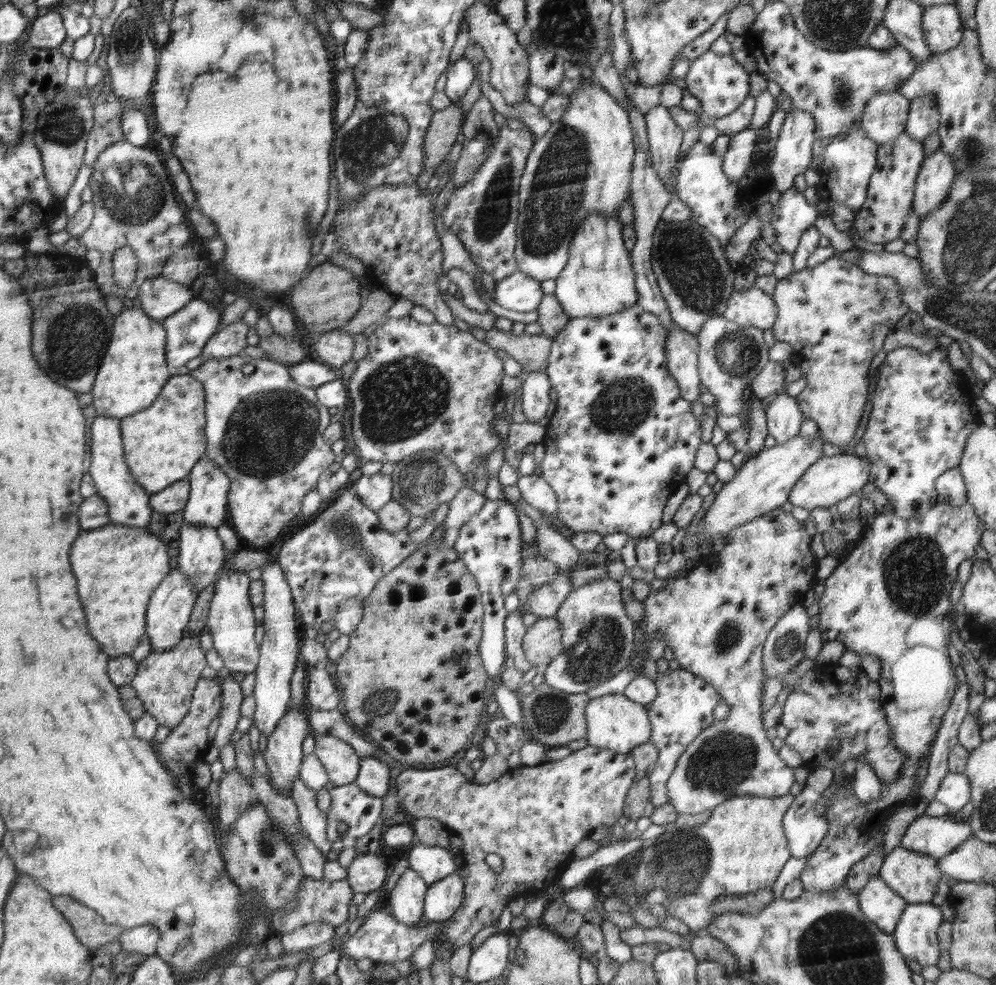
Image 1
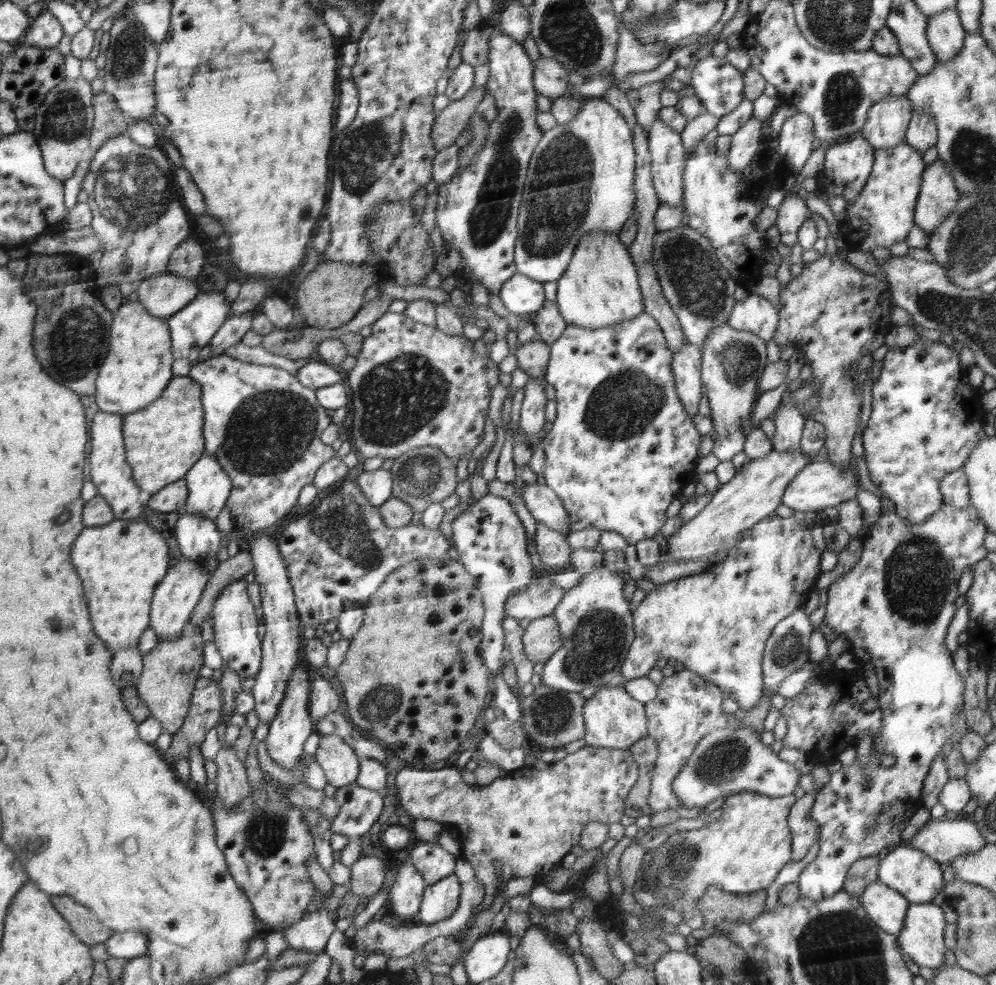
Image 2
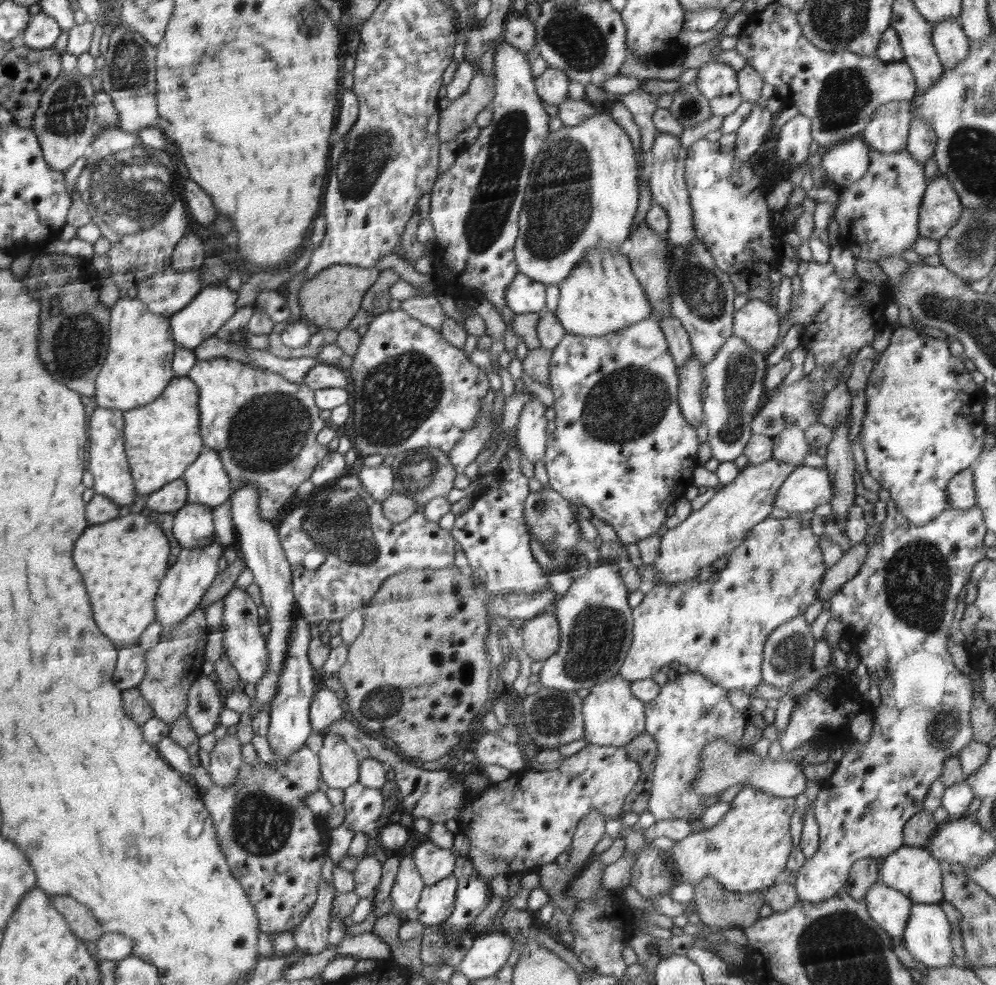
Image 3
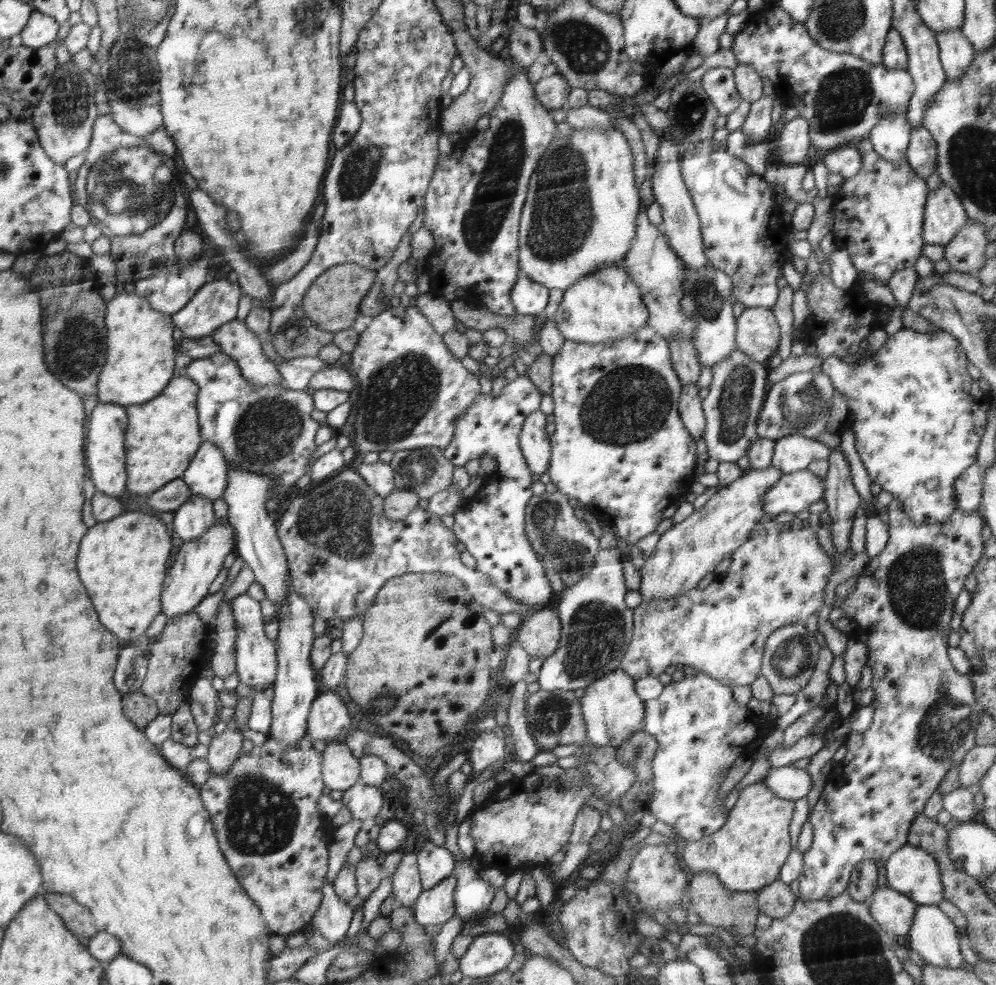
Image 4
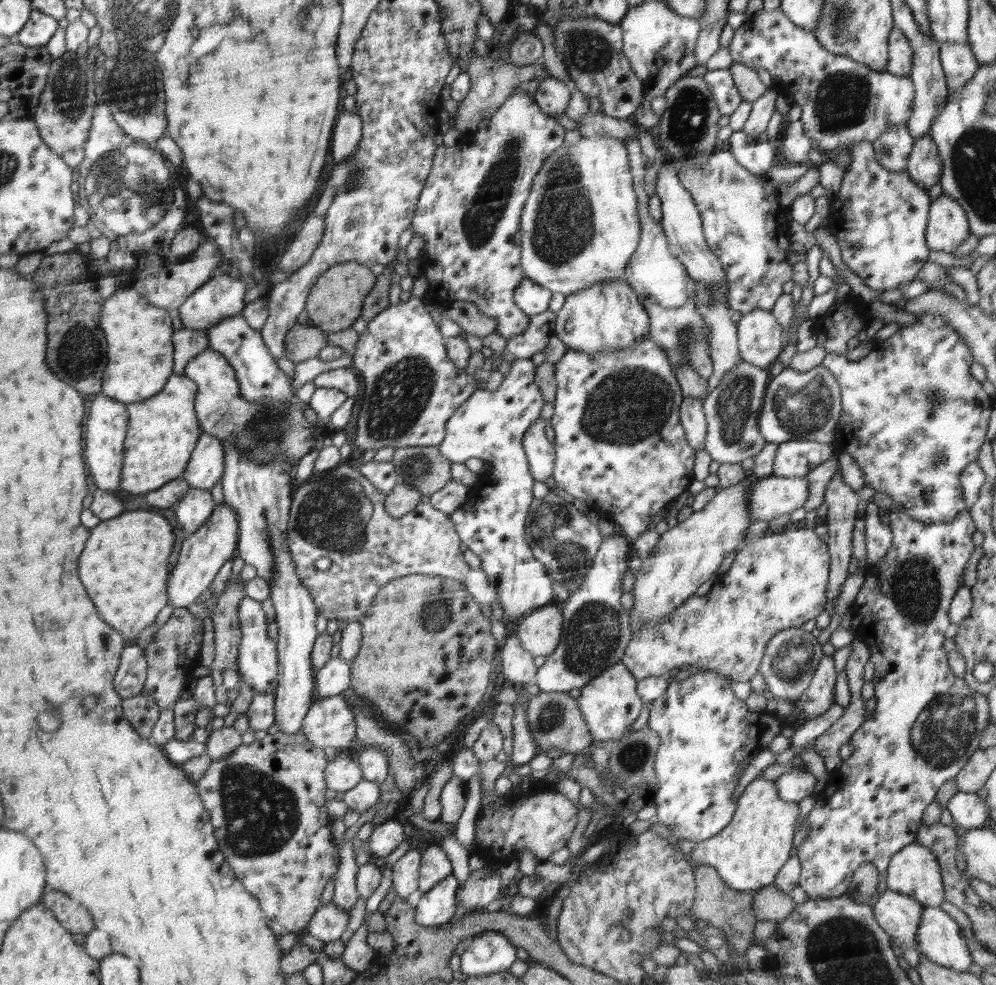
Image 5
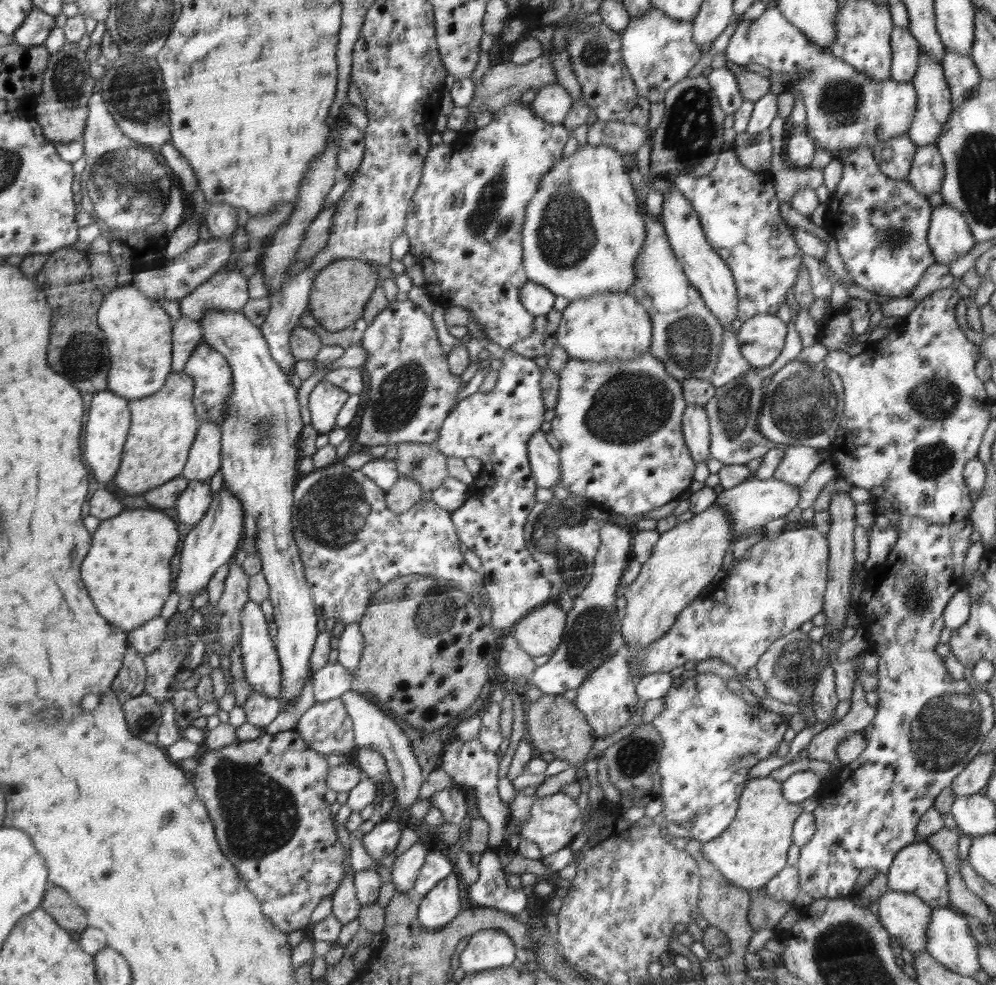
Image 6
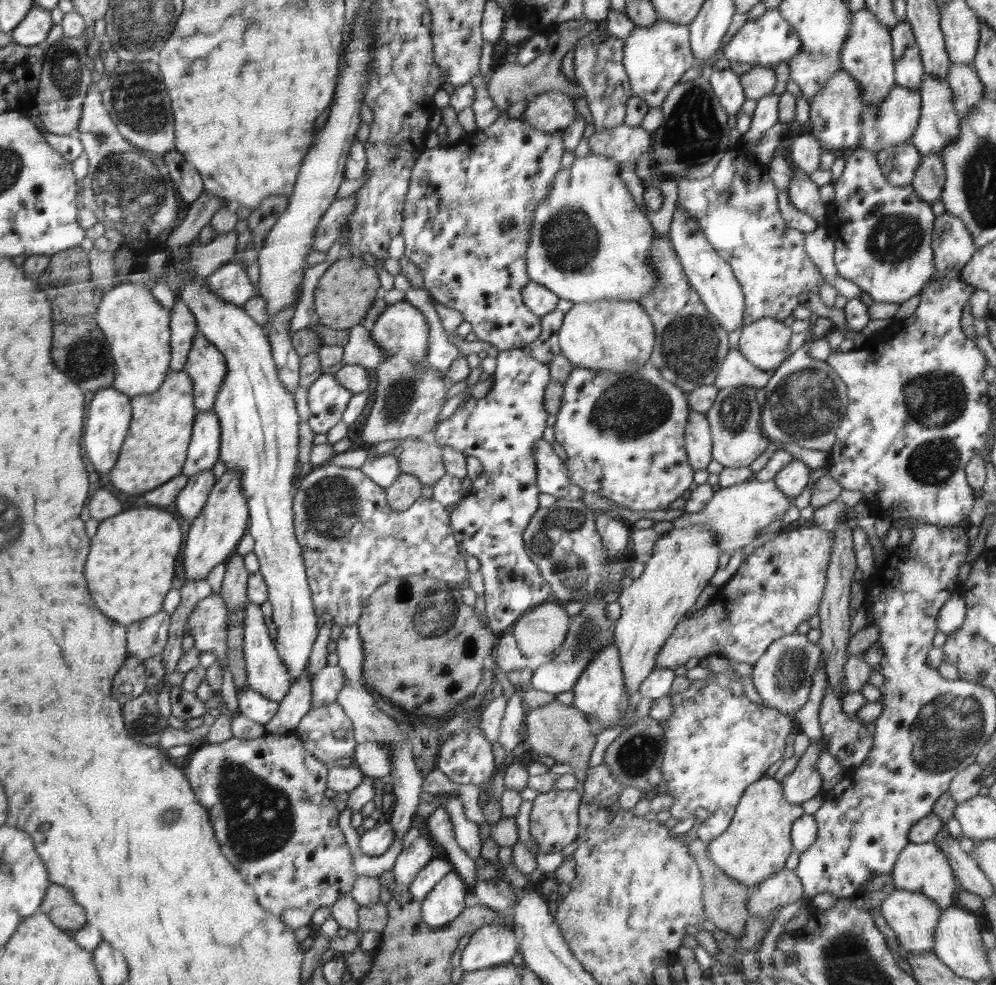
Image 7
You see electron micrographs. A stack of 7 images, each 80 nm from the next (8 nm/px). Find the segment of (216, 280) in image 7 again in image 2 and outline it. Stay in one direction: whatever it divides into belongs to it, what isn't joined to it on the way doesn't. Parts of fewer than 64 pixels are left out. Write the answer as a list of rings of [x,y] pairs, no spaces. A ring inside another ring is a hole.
[[[200,291],[191,304],[180,312],[167,318],[169,330],[172,332],[174,358],[196,358],[199,352],[210,342],[222,323],[230,315],[231,302],[226,300],[224,292]]]

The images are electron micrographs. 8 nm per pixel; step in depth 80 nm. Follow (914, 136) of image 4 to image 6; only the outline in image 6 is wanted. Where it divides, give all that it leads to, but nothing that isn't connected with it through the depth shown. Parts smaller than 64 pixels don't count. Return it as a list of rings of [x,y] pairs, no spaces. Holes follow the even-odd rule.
[[[936,145],[917,147],[908,176],[914,190],[927,197],[941,190],[945,165]]]

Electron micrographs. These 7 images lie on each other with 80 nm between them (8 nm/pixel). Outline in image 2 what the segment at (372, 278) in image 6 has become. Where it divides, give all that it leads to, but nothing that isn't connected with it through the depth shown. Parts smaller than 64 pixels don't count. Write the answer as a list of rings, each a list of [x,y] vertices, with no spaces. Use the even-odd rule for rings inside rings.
[[[341,262],[320,263],[314,271],[311,271],[302,282],[299,283],[295,290],[295,298],[297,300],[297,312],[300,314],[299,321],[308,327],[324,328],[340,328],[354,318],[354,314],[360,310],[362,306],[362,298],[364,298],[364,290],[368,290],[369,286],[376,284],[382,280],[381,268],[376,265],[349,265]]]

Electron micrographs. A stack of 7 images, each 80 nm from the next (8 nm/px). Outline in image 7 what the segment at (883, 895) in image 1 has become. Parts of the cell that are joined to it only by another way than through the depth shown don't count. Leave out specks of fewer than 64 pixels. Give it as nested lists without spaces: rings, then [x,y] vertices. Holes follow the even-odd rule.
[[[898,889],[889,894],[880,907],[882,916],[894,930],[902,948],[914,953],[932,952],[935,945],[935,926],[938,924],[942,907],[922,893]]]

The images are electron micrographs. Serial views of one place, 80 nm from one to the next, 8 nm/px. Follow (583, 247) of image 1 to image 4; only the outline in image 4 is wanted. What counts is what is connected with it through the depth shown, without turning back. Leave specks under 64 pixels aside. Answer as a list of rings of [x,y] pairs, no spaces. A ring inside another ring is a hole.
[[[620,264],[602,266],[586,274],[576,284],[564,290],[553,320],[565,340],[576,342],[608,342],[622,340],[647,325],[649,309],[641,297],[641,289]]]

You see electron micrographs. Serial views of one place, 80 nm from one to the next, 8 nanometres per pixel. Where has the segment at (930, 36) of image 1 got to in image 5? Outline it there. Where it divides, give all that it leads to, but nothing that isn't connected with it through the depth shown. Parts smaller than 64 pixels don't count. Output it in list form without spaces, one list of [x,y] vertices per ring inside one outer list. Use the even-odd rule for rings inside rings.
[[[968,41],[941,43],[939,57],[949,90],[956,90],[968,84],[980,65]]]

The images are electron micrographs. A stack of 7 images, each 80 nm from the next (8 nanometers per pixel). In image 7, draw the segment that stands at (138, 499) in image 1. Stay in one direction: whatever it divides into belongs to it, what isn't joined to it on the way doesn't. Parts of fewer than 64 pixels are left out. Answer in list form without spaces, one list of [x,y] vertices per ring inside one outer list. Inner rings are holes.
[[[110,386],[97,390],[90,402],[89,418],[85,426],[86,456],[94,465],[96,472],[110,472],[116,464],[121,446],[129,434],[131,421],[131,397]]]

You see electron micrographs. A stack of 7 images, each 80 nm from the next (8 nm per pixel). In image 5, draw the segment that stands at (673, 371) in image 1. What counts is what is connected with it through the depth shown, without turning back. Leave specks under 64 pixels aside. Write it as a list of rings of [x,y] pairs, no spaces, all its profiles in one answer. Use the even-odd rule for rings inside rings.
[[[684,395],[680,407],[680,424],[684,427],[687,443],[695,452],[705,448],[707,420],[702,399]]]

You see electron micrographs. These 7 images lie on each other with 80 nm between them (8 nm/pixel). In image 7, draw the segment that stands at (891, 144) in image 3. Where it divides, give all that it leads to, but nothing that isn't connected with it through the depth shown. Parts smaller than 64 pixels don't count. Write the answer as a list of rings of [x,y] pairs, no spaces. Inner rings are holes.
[[[904,144],[882,150],[876,156],[886,181],[894,186],[908,186],[914,179],[921,155],[912,144]]]

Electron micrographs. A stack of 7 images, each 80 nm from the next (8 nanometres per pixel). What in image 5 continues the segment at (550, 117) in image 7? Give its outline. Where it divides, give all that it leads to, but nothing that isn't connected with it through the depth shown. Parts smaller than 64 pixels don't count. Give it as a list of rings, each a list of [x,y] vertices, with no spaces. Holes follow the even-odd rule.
[[[548,76],[540,81],[539,87],[534,92],[534,100],[538,107],[542,108],[550,117],[562,115],[570,100],[570,90],[566,88],[564,81],[554,80]]]

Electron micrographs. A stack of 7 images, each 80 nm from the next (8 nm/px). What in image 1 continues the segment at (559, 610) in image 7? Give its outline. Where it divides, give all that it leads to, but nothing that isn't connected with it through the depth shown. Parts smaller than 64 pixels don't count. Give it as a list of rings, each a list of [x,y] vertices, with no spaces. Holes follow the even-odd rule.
[[[554,617],[539,618],[524,634],[523,652],[531,666],[548,666],[563,650],[562,626]]]

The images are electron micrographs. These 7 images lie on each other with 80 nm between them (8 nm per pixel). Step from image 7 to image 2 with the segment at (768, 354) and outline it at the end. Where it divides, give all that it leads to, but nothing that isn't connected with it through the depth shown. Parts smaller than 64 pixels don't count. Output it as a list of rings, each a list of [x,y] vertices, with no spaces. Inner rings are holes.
[[[750,292],[742,301],[735,301],[727,323],[736,330],[757,334],[766,344],[778,328],[779,316],[772,302]]]

